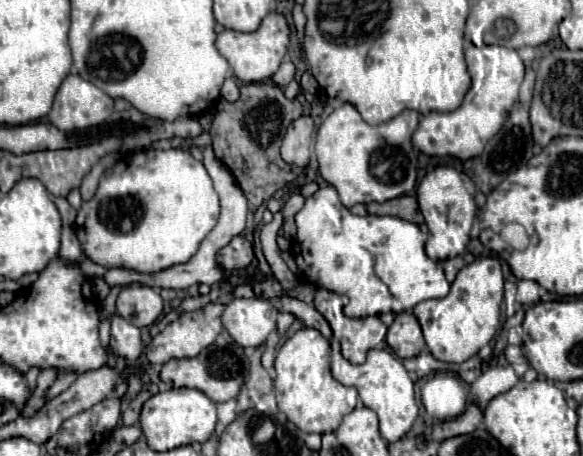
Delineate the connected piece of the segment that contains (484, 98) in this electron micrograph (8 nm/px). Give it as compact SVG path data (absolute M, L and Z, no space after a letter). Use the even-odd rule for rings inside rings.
M468 46L466 64L472 76L472 86L460 108L448 114L430 112L426 114L414 136L412 144L428 156L454 156L460 160L470 160L478 156L486 142L496 136L502 128L512 104L519 99L519 90L527 74L535 74L542 58L531 58L531 46L522 46L518 50L504 46ZM535 62L535 64L534 64Z

